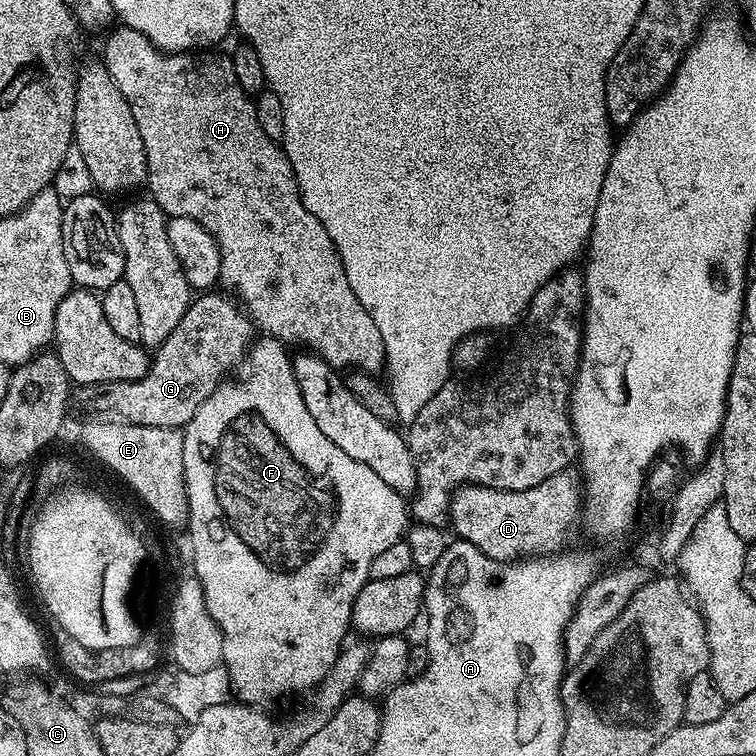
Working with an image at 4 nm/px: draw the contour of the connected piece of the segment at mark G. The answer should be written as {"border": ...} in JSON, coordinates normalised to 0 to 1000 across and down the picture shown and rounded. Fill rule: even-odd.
{"border":[[[291,384],[271,385],[255,396],[241,415],[241,426],[205,462],[188,500],[107,512],[106,529],[122,548],[155,561],[242,567],[262,537],[303,501],[302,491],[321,483],[336,454],[333,439],[336,430],[327,413],[306,390]]]}

